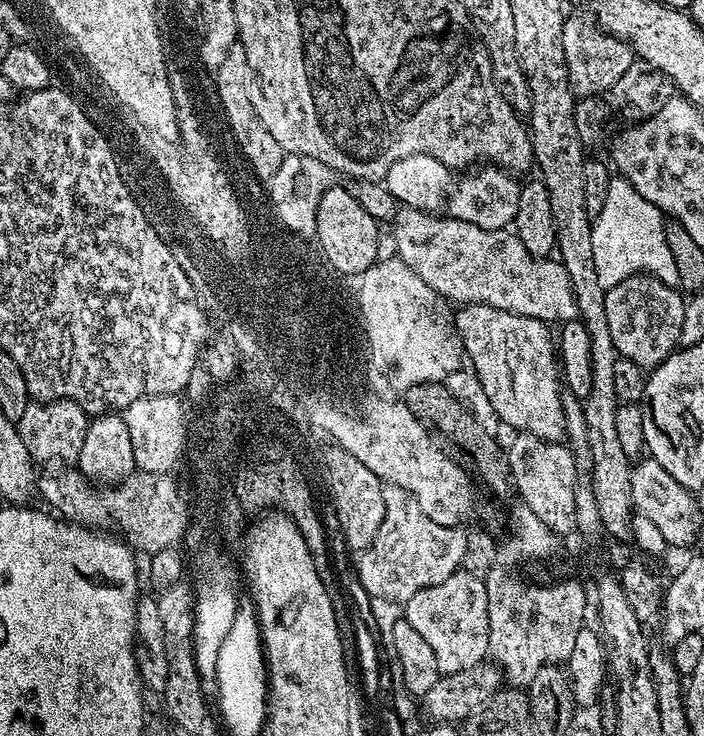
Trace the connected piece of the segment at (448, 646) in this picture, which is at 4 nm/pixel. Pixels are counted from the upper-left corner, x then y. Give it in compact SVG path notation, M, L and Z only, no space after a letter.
M465 570L456 571L445 581L418 590L403 605L403 615L426 638L434 658L438 658L438 670L442 674L470 670L485 663L488 656L490 622L486 614L486 586L481 577Z

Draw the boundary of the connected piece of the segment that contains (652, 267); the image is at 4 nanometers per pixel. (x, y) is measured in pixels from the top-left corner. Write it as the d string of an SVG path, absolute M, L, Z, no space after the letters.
M613 178L606 194L606 206L602 206L602 214L592 221L594 258L602 269L605 289L631 280L637 273L647 273L668 282L678 280L678 269L664 233L665 225L666 217L659 208L646 202L646 198L642 198L642 194L638 194L628 180Z

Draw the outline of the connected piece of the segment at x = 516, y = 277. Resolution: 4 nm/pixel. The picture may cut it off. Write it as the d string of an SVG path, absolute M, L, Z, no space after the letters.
M401 207L395 220L392 236L397 259L414 270L439 297L446 296L457 304L486 304L547 324L579 319L576 295L564 264L556 258L530 255L515 231L488 231L416 208Z

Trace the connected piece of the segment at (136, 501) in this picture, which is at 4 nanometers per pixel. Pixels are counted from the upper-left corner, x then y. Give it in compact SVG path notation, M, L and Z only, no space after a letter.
M64 466L62 470L52 470L46 474L41 473L37 479L37 493L41 494L45 502L50 504L52 509L61 519L69 523L82 525L84 528L93 530L107 527L108 520L112 520L122 532L120 533L125 543L139 553L145 552L145 555L152 554L175 547L184 539L190 519L190 502L185 498L175 475L171 473L154 473L135 471L121 481L118 485L113 485L108 489L94 485L88 477L83 475L72 466Z

